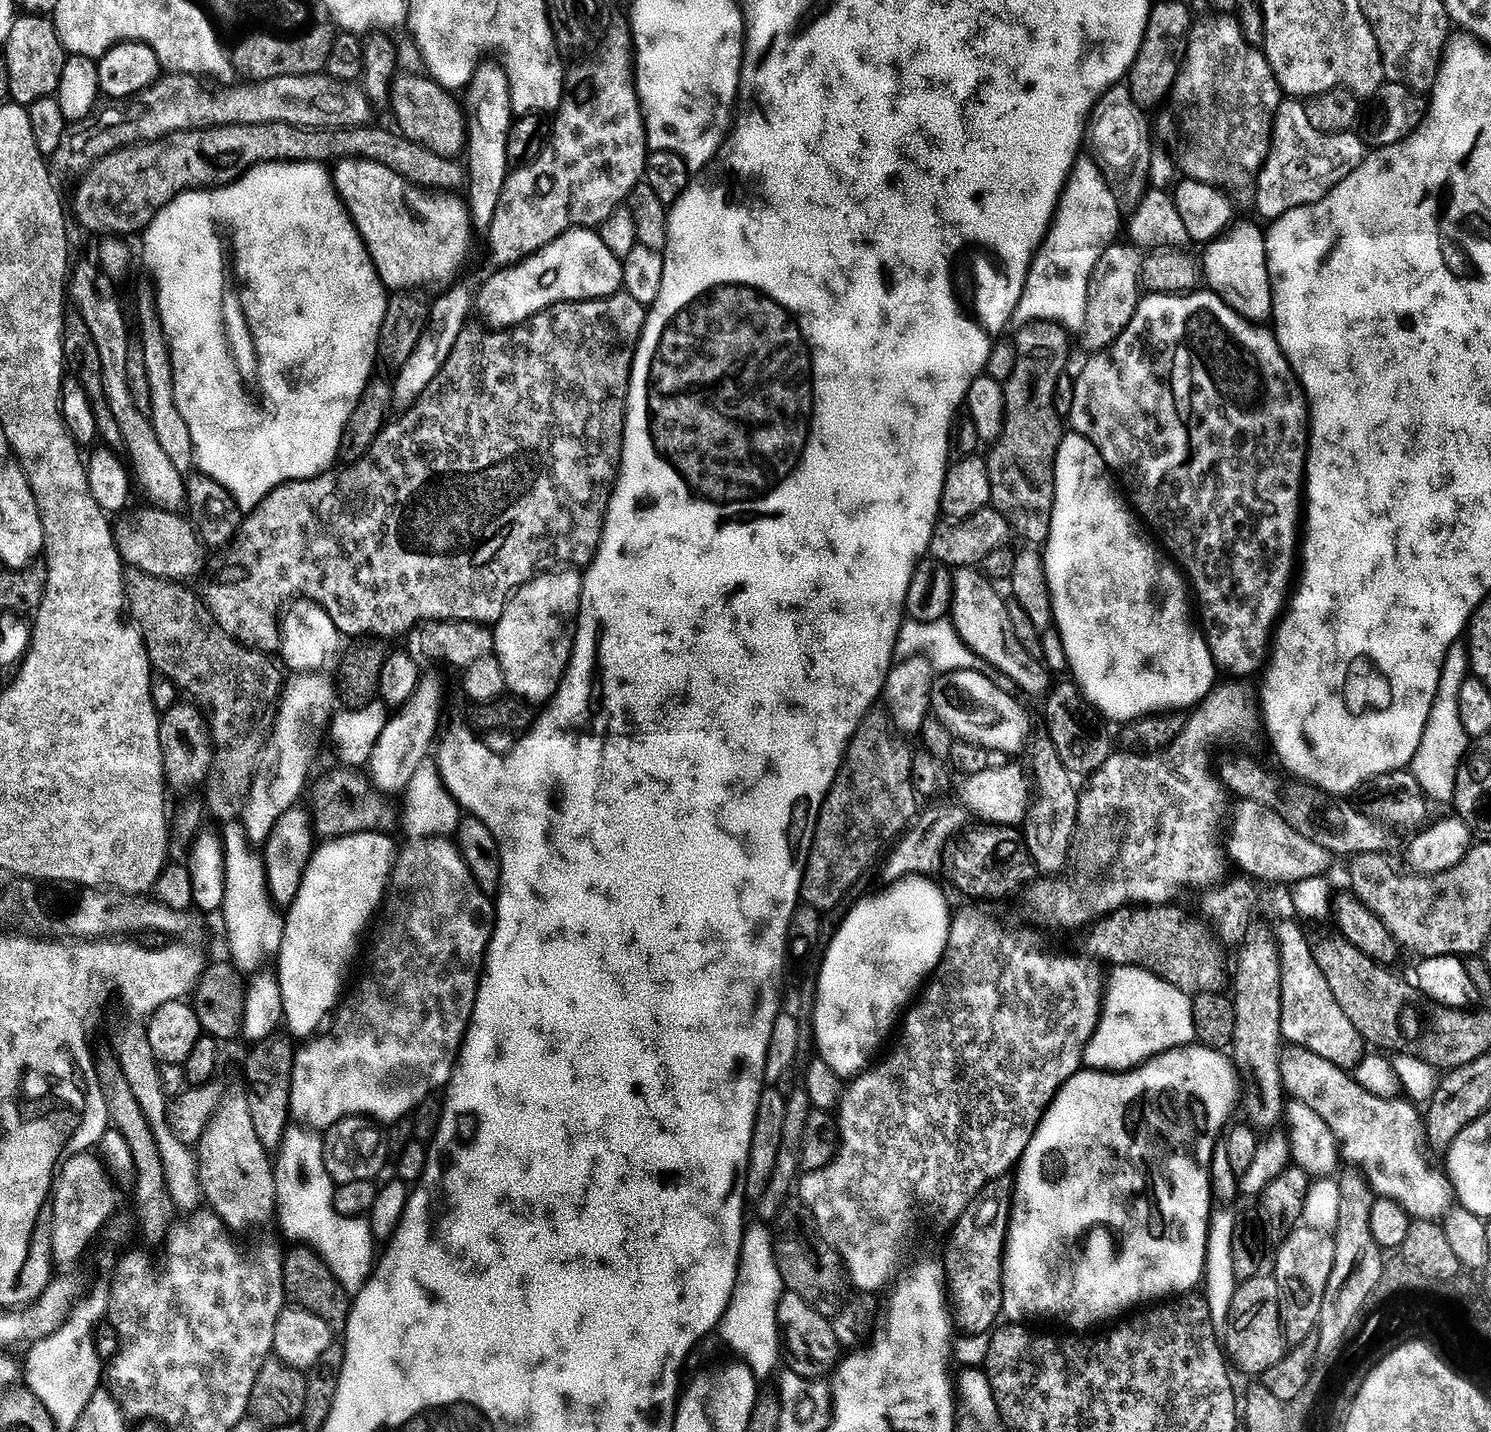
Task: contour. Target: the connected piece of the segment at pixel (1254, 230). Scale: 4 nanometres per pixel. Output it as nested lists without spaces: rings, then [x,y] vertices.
[[[1242,224],[1234,229],[1211,241],[1213,244],[1202,255],[1202,276],[1206,284],[1208,282],[1207,287],[1222,297],[1243,320],[1260,326],[1265,323],[1263,320],[1271,321],[1274,316],[1266,232],[1256,224]]]

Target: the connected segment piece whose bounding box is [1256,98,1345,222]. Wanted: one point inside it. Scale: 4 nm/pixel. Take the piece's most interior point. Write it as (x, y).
(1300, 154)

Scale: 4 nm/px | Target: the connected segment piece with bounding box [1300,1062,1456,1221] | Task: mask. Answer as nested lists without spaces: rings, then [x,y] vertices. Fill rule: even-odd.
[[[1328,1063],[1324,1070],[1328,1076],[1322,1082],[1316,1082],[1314,1092],[1310,1092],[1310,1098],[1302,1098],[1304,1105],[1310,1106],[1316,1114],[1330,1127],[1340,1148],[1341,1159],[1356,1166],[1363,1179],[1378,1198],[1390,1199],[1398,1203],[1411,1219],[1439,1221],[1441,1217],[1455,1205],[1455,1188],[1447,1180],[1443,1173],[1436,1173],[1430,1164],[1422,1131],[1421,1119],[1414,1116],[1398,1118],[1396,1114],[1396,1102],[1380,1095],[1368,1092],[1348,1073],[1341,1065]]]

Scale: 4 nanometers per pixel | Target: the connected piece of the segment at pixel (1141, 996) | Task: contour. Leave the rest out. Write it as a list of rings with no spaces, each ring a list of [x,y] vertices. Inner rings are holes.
[[[1117,965],[1102,998],[1100,1021],[1085,1044],[1084,1064],[1091,1071],[1126,1072],[1148,1059],[1196,1040],[1193,999],[1144,968]],[[1109,986],[1109,990],[1108,990]]]

